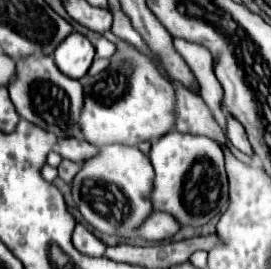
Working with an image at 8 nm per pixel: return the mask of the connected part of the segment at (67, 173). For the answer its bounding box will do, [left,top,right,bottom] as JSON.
[57,160,79,184]

